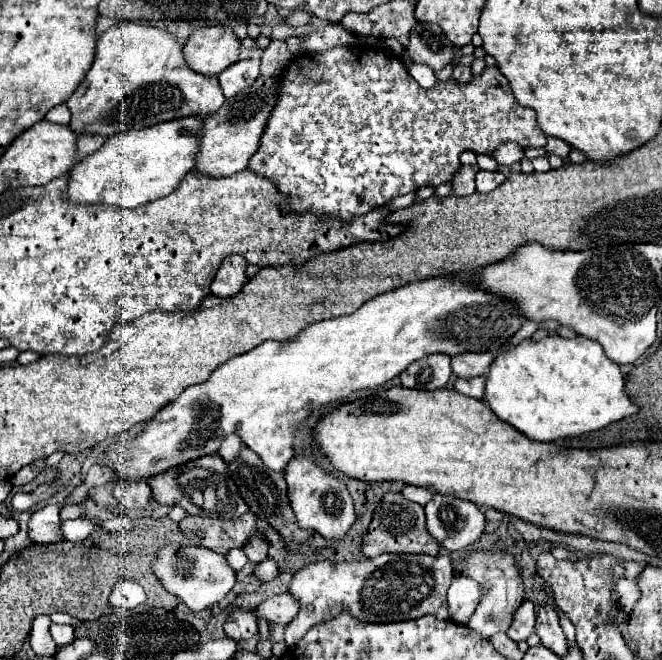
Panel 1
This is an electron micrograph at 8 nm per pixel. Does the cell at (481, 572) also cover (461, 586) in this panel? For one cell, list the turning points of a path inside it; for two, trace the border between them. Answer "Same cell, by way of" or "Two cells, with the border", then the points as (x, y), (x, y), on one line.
Two cells, with the border (455, 575), (467, 576), (475, 580), (475, 583), (478, 583), (480, 588), (483, 588), (482, 597), (474, 611)

